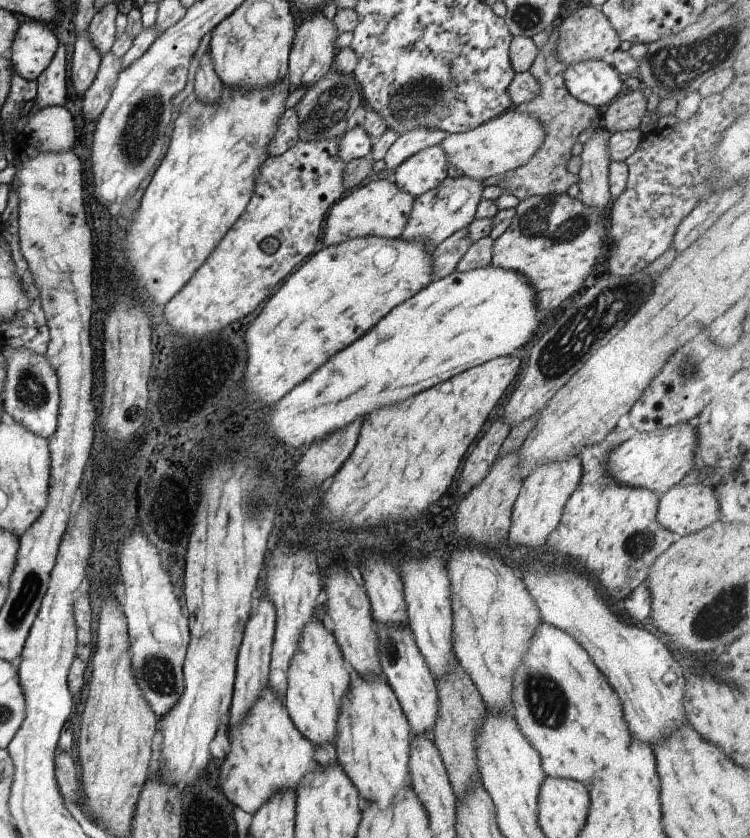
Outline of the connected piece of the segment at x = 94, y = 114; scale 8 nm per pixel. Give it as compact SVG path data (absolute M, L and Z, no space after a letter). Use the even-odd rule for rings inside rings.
M111 50L101 56L96 76L83 97L83 113L86 121L98 118L117 83L122 68L122 58L117 57Z

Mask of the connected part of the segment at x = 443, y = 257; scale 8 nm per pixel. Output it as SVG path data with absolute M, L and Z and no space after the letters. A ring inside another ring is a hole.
M461 228L435 248L433 252L433 273L435 274L435 280L441 279L447 274L452 274L459 265L460 259L472 246L473 242L469 237L467 228Z

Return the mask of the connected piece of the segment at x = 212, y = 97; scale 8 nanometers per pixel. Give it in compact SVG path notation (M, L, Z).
M208 49L198 60L194 94L202 102L215 103L221 98L222 84L223 82L218 78L217 72L214 70Z

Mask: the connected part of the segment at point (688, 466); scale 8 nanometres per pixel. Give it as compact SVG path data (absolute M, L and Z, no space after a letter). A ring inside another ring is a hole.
M695 422L658 427L653 431L638 430L609 456L607 467L617 481L653 490L660 498L667 490L680 484L695 467L698 441L699 434Z

